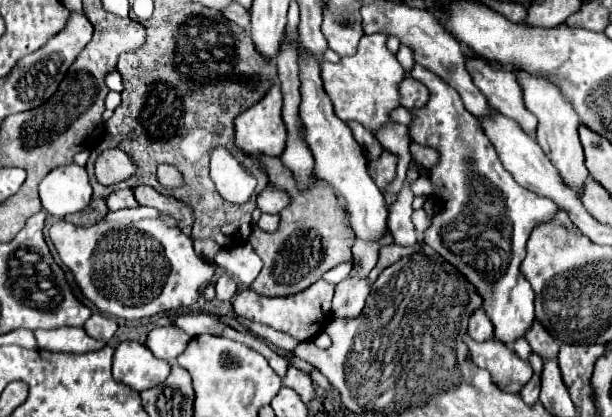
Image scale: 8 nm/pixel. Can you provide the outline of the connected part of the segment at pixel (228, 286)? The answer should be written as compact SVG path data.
M218 278L216 280L216 298L218 300L232 300L236 294L236 282L232 278Z

